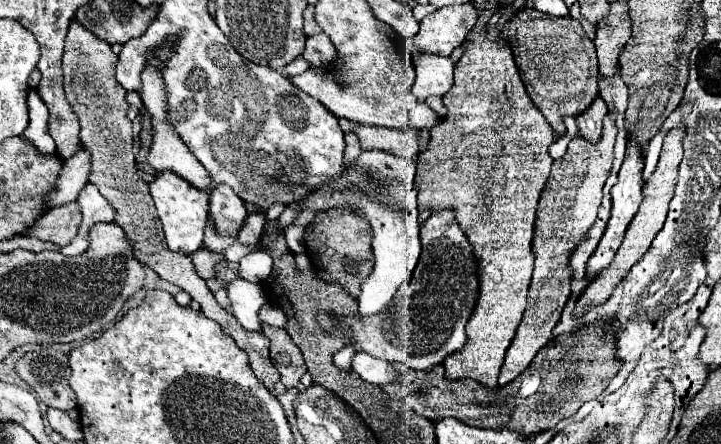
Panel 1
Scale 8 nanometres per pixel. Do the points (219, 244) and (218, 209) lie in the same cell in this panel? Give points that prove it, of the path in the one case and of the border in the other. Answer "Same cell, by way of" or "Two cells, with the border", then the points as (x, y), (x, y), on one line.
Two cells, with the border (210, 218), (211, 221), (213, 221), (214, 230), (217, 230), (218, 234), (226, 235), (228, 238), (236, 238)

